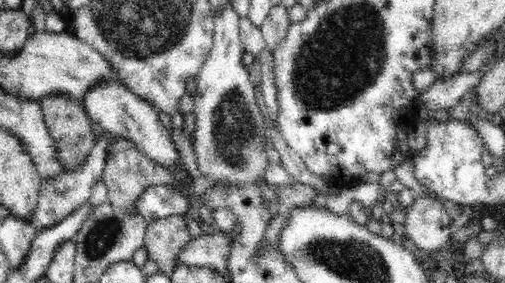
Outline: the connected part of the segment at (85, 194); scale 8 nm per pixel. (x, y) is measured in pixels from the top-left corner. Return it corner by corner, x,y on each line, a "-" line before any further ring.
104,131
104,134
97,138
96,144
91,148
86,164
82,164
74,172
65,172
58,177
43,179
35,208
35,221
39,229
58,224
58,222
70,216
74,210
78,210
80,206
87,202
90,196
90,188
92,188
96,180
102,177
106,156
108,156
108,150
110,150
109,144
113,141
113,138
112,134

